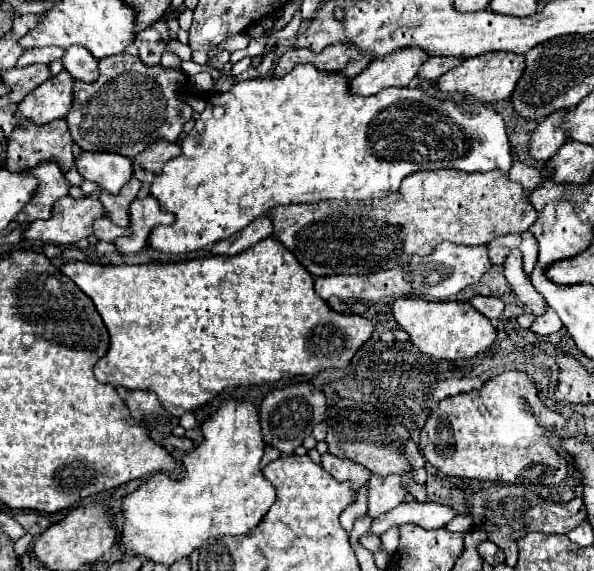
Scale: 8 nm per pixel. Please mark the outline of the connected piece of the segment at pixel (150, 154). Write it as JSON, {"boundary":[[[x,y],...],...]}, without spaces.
{"boundary":[[[159,140],[159,144],[149,146],[147,150],[143,150],[139,156],[133,158],[133,170],[135,170],[135,178],[141,180],[141,188],[137,192],[137,198],[145,198],[151,190],[153,180],[161,174],[163,164],[169,158],[179,156],[179,144],[169,144],[165,140]]]}

